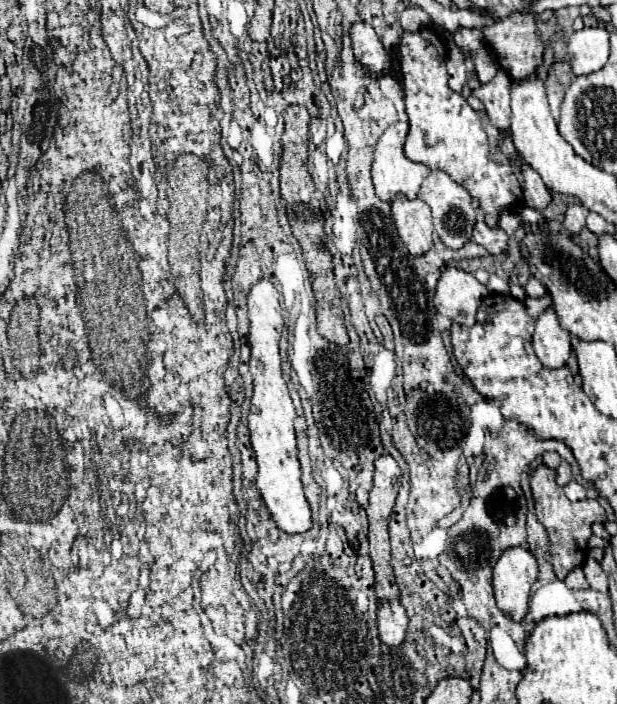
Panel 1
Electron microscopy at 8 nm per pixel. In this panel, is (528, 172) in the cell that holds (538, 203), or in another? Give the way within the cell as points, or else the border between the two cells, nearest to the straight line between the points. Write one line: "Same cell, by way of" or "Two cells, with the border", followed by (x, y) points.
Same cell, by way of (530, 188)

